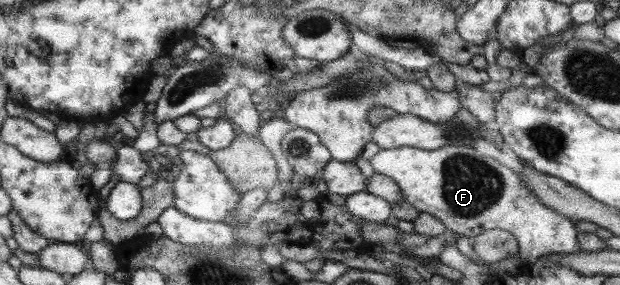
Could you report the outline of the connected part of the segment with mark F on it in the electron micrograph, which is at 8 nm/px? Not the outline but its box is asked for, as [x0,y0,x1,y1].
[369,147,580,266]

